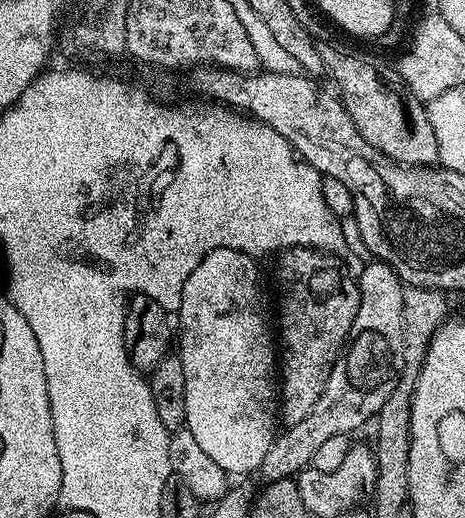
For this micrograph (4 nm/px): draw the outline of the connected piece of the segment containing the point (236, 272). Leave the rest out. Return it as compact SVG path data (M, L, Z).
M226 247L215 249L207 253L199 265L195 265L181 294L179 358L183 365L183 377L187 377L185 427L203 452L230 477L260 469L279 424L275 414L279 407L275 398L275 372L279 367L279 355L269 348L268 337L261 335L261 306L265 303L265 291L261 288L261 271L257 263L258 260L245 251Z

